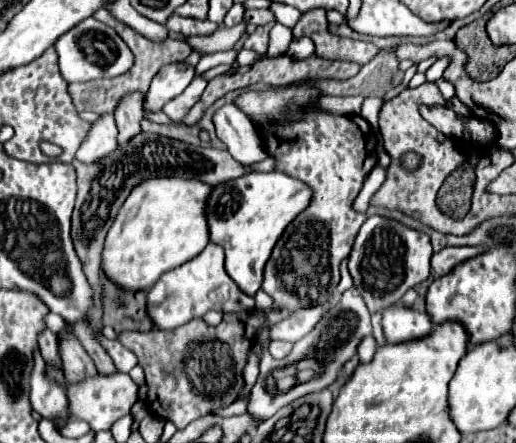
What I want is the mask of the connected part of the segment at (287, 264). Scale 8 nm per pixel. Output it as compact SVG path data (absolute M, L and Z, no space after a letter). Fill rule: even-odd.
M299 82L279 90L245 90L241 96L235 98L235 106L259 126L265 150L269 156L275 158L275 170L305 182L313 192L309 206L285 228L285 232L277 240L271 258L267 260L265 280L261 286L275 300L275 306L287 308L291 312L311 306L325 306L331 300L333 290L339 284L339 262L345 256L349 256L353 240L361 224L365 222L365 214L353 212L351 202L361 190L365 176L375 166L375 144L367 144L369 124L361 116L339 116L321 110L319 106L315 106L315 102L321 96L323 92L317 86ZM291 104L295 104L301 110L301 116L295 122L287 118L283 120Z

